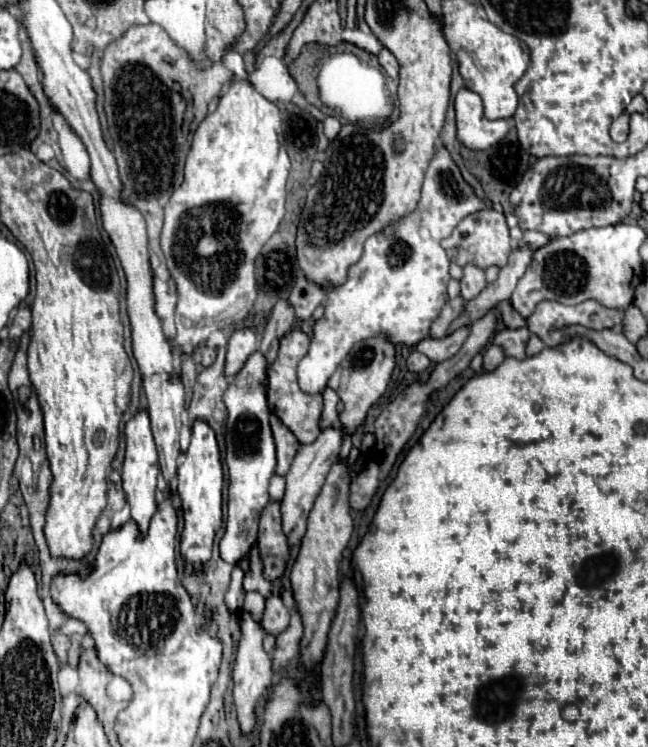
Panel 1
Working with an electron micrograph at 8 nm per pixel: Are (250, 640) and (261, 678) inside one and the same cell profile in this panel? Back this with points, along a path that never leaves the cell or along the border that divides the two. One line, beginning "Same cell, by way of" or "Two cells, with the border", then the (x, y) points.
Same cell, by way of (247, 673)

